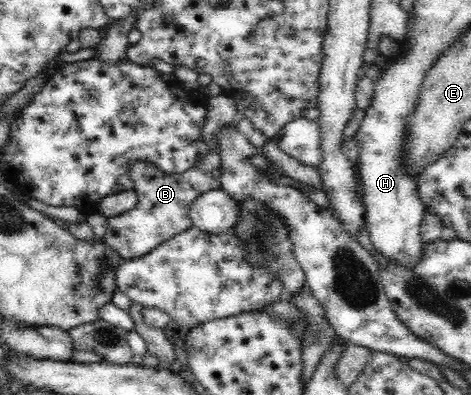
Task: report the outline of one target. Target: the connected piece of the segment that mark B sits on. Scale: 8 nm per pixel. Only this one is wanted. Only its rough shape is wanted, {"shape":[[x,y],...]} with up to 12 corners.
{"shape":[[218,151],[183,174],[134,162],[137,203],[107,219],[123,260],[192,227],[191,204],[220,188]]}

